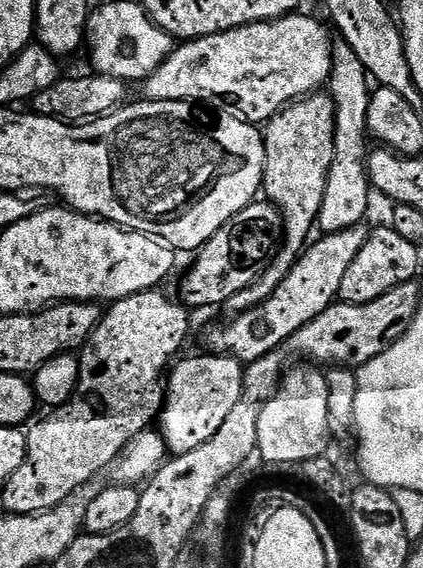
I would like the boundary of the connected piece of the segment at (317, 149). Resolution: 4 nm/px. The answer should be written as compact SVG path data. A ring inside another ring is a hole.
M318 91L294 101L268 121L264 126L263 136L265 138L263 193L281 210L283 248L273 256L273 262L252 283L243 287L243 291L235 291L235 295L231 295L231 299L225 301L223 309L224 312L229 312L229 315L246 313L259 303L271 299L279 283L287 279L291 267L301 256L307 242L314 236L317 216L323 207L323 191L335 151L333 100L329 98L328 92Z

